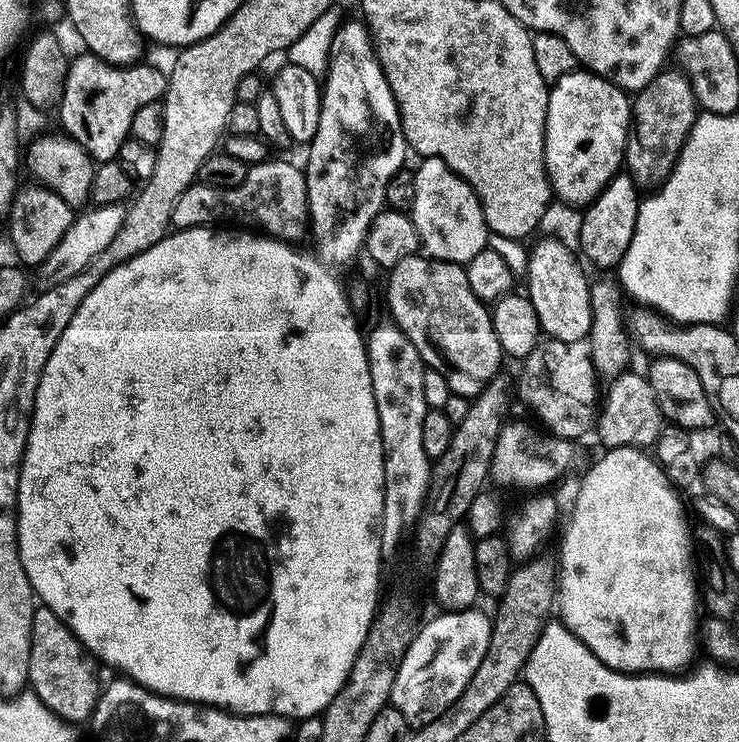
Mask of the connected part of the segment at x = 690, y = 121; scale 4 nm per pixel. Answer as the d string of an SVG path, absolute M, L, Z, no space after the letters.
M661 70L642 91L635 93L634 99L631 101L632 123L628 133L628 145L624 148L624 164L627 175L631 176L637 189L640 190L655 190L667 182L668 175L674 170L682 146L698 115L698 105L696 96L692 92L692 85L679 71L676 71L677 73L668 71Z

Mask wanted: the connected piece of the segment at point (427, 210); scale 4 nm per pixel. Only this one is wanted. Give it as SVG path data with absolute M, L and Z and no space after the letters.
M427 156L419 163L414 170L414 206L410 215L418 231L421 251L429 259L465 265L487 247L490 235L480 199L473 188L441 159Z

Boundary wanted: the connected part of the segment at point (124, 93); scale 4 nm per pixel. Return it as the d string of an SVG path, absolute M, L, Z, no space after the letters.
M83 54L71 61L68 65L68 73L65 80L65 92L58 105L60 120L64 123L63 131L75 140L92 156L96 162L112 162L119 157L122 142L129 139L134 114L138 109L146 106L146 102L154 102L163 97L164 91L168 88L168 77L162 71L151 68L145 62L137 62L127 66L119 64L108 64L105 60L91 54Z

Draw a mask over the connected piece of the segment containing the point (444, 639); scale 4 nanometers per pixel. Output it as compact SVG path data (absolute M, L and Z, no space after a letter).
M470 607L464 611L442 612L419 627L411 646L400 660L392 687L391 707L407 718L409 725L434 721L462 694L490 646L493 619Z

